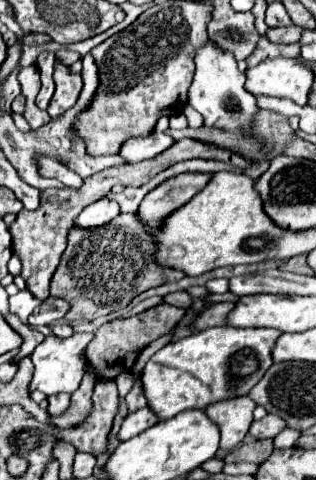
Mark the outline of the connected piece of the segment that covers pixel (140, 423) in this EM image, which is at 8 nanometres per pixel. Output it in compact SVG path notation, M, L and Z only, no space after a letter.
M143 407L143 409L139 409L139 411L135 411L135 413L131 413L131 415L125 417L125 421L123 421L123 425L121 425L119 433L117 433L117 439L119 441L127 441L127 439L139 435L141 431L149 429L157 421L159 419L155 417L155 413L149 407Z

